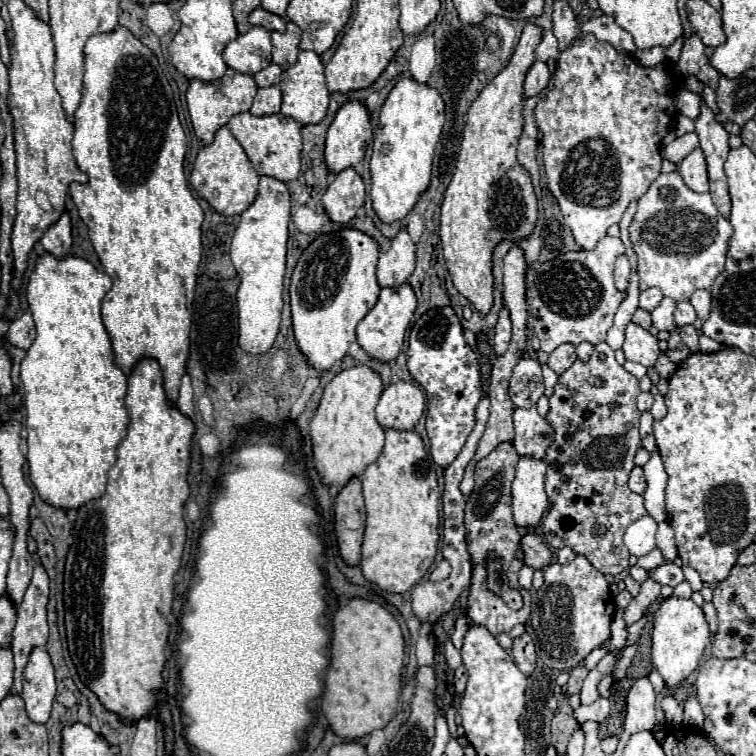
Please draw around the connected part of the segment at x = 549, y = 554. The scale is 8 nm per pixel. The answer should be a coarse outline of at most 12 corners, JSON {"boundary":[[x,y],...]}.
{"boundary":[[537,533],[521,537],[525,565],[547,567],[553,551]]}

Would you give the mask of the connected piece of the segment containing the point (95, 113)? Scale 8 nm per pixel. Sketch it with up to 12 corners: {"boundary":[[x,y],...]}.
{"boundary":[[91,35],[71,183],[129,375],[175,403],[203,211],[155,53]]}

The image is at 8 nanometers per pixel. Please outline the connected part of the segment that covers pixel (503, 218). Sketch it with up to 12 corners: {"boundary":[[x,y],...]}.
{"boundary":[[543,29],[471,103],[439,235],[455,289],[493,305],[491,249],[537,223],[517,163]]}

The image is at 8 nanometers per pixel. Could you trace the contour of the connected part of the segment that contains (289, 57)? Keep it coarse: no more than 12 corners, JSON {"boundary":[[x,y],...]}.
{"boundary":[[287,23],[271,33],[273,63],[289,69],[297,63],[301,29]]}

